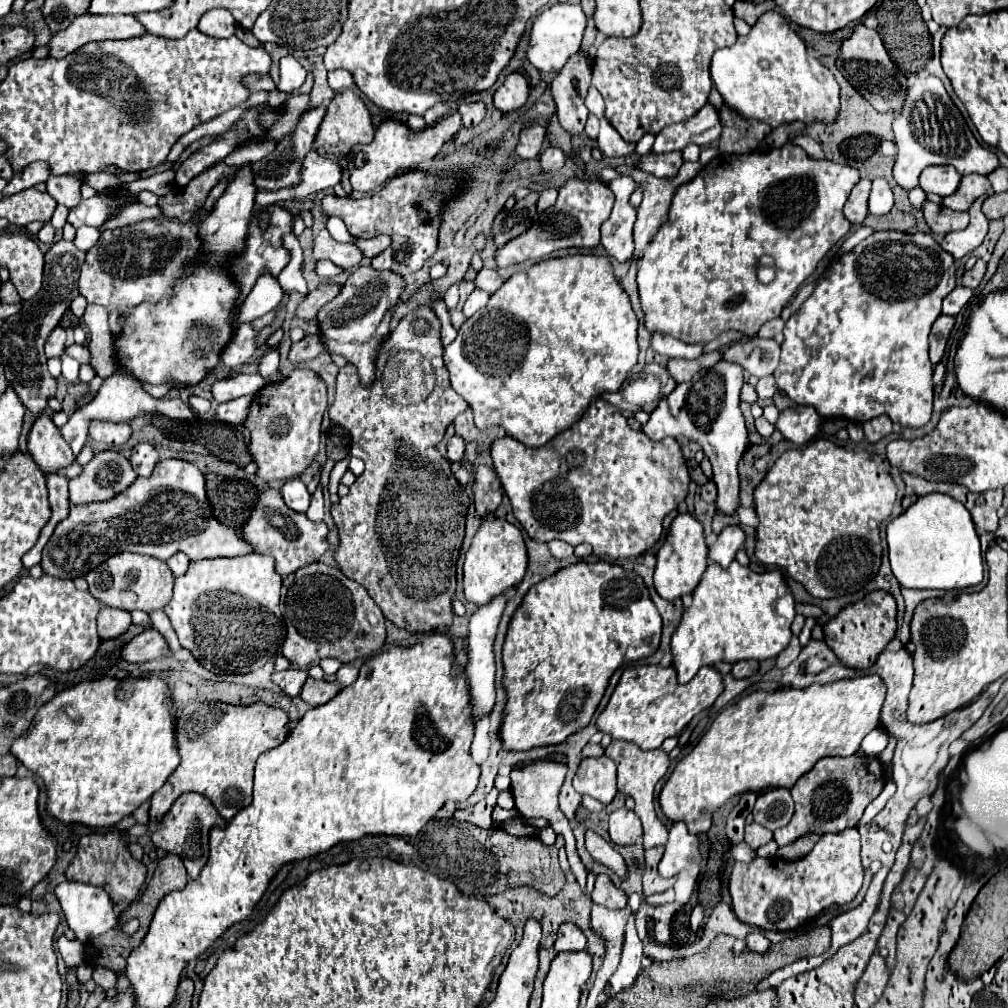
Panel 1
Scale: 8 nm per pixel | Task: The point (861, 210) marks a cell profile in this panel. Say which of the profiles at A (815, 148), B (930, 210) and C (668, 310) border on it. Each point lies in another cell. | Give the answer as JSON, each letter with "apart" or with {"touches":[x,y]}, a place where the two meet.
{"A":"apart","B":"apart","C":{"touches":[844,205]}}

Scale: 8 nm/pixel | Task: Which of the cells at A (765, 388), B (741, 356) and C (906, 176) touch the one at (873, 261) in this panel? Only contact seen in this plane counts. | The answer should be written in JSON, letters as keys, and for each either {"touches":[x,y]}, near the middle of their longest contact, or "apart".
{"A":{"touches":[775,381]},"B":{"touches":[779,359]},"C":"apart"}

